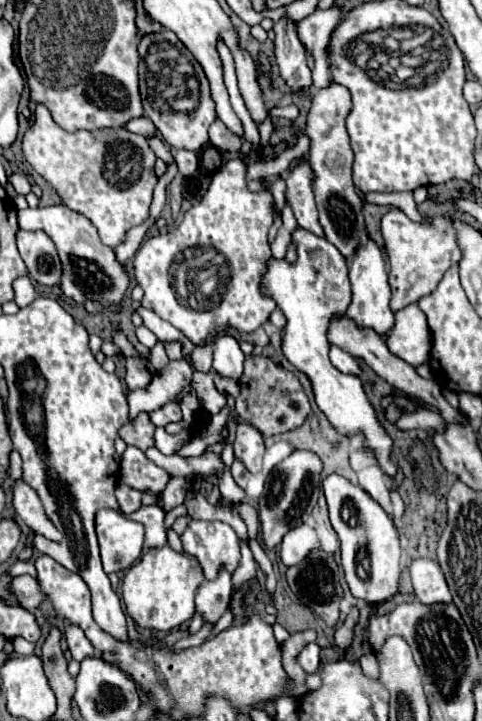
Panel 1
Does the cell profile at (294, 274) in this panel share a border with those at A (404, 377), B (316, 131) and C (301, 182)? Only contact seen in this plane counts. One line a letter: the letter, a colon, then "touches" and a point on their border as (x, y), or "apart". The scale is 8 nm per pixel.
A: touches (329, 325)
B: touches (336, 248)
C: touches (312, 232)

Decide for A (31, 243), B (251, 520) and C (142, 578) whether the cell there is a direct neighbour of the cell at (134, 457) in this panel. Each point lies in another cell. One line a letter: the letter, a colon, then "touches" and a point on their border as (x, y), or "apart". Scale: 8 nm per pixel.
A: apart
B: apart
C: apart

